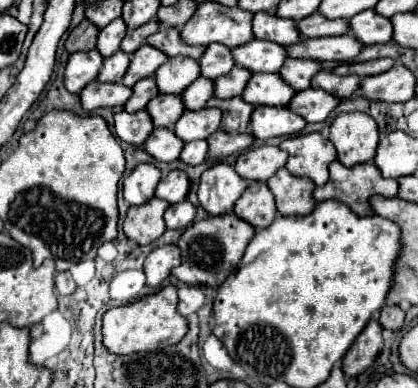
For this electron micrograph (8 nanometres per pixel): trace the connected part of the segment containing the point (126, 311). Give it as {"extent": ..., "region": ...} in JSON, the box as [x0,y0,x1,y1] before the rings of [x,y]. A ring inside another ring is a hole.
{"extent":[103,284,187,354],"region":[[[173,284],[133,304],[111,308],[103,316],[103,344],[113,354],[153,352],[177,344],[187,332],[187,320],[177,314],[177,288]]]}

